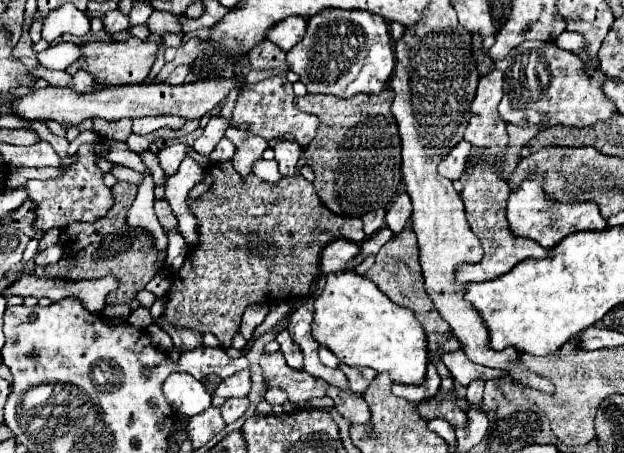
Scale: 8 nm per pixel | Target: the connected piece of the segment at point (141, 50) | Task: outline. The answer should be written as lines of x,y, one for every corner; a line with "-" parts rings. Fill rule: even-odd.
151,33
147,39
137,39
137,37
129,37
127,41
89,41
85,45
81,45
81,57
85,57
85,65
81,69
93,71
93,75
97,75
97,85
135,85
135,83
143,83
157,59
159,53
159,45
165,47
179,47
183,43
183,35
179,33
163,33
163,35
155,35

